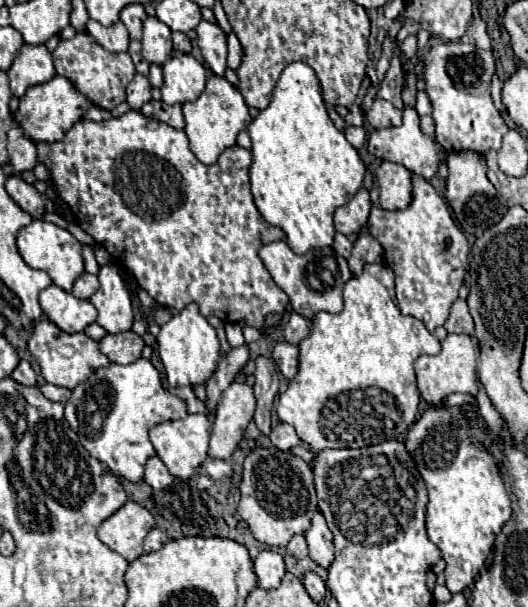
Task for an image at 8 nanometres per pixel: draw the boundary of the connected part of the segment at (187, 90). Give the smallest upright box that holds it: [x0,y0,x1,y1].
[161,55,205,103]

